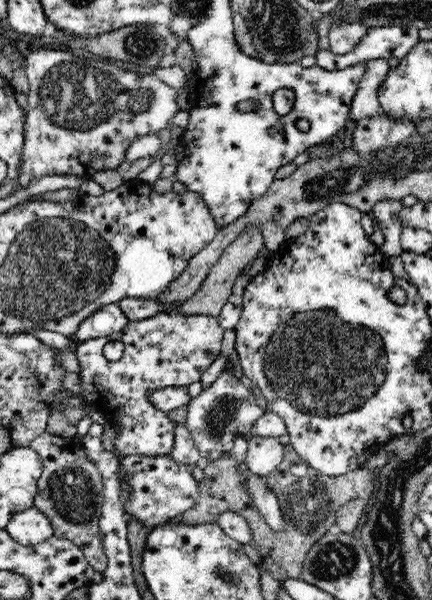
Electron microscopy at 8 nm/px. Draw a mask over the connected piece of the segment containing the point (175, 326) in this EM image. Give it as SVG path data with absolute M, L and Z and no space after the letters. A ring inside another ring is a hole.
M176 311L157 313L149 318L127 322L127 327L121 332L78 345L75 353L79 359L83 389L80 396L91 409L102 412L107 423L119 424L114 442L117 457L171 454L177 424L165 411L150 403L150 391L200 381L209 365L221 355L225 329L217 318L198 314L185 316ZM111 340L122 341L125 346L123 356L117 361L109 361L103 356L103 346Z

